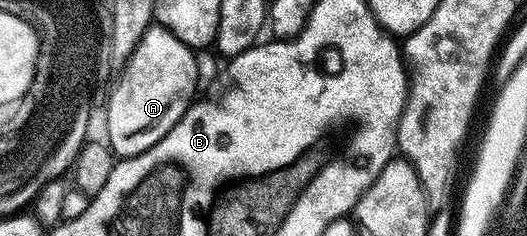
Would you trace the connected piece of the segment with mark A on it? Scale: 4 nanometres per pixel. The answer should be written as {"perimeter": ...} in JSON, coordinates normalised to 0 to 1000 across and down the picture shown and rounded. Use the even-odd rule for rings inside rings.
{"perimeter":[[[285,110],[277,123],[235,258],[237,292],[230,326],[220,326],[195,458],[197,572],[216,665],[271,653],[343,513],[343,487],[376,403],[374,254],[366,237],[372,237],[368,208],[340,178],[315,119]]]}

